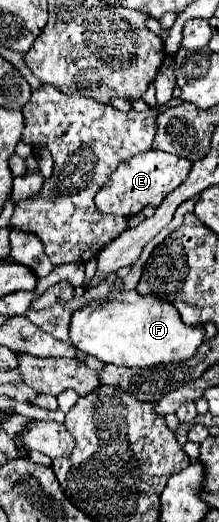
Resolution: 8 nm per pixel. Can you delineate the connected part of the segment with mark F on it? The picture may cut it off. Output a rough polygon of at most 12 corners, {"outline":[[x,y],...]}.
{"outline":[[135,290],[79,308],[77,350],[153,368],[197,354],[203,326]]}

